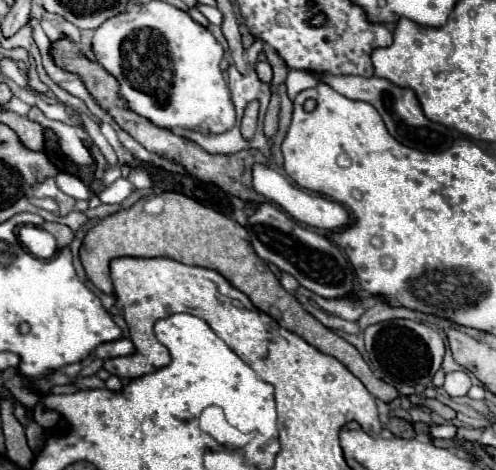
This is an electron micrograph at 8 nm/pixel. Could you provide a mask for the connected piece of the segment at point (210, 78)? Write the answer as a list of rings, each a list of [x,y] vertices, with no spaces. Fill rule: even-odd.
[[[162,1],[132,5],[124,13],[106,19],[94,31],[92,51],[96,61],[118,81],[120,97],[126,101],[128,109],[132,109],[140,117],[146,117],[156,127],[182,127],[198,131],[202,135],[218,135],[234,127],[236,111],[228,83],[224,81],[224,73],[220,69],[220,61],[224,55],[222,45],[206,27],[198,25],[186,11]]]

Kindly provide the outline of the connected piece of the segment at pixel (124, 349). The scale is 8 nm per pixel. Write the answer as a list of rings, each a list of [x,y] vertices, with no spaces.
[[[118,339],[118,341],[110,341],[104,345],[98,345],[96,355],[100,359],[108,359],[108,357],[124,357],[124,355],[132,355],[134,353],[134,345],[130,339]]]

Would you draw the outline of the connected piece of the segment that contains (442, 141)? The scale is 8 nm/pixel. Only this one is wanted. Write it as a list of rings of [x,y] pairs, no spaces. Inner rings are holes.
[[[324,73],[320,75],[320,81],[330,85],[334,91],[338,91],[340,95],[354,99],[354,101],[366,101],[372,107],[376,107],[376,111],[380,113],[388,133],[402,145],[418,149],[422,153],[440,153],[450,149],[452,145],[452,135],[450,129],[440,125],[440,123],[432,123],[424,117],[420,103],[416,99],[416,95],[412,93],[412,89],[402,89],[392,85],[388,79],[380,79],[380,77],[354,77],[354,75],[330,75]]]

